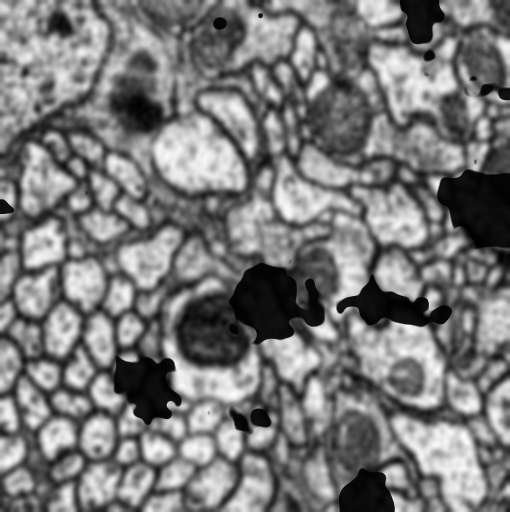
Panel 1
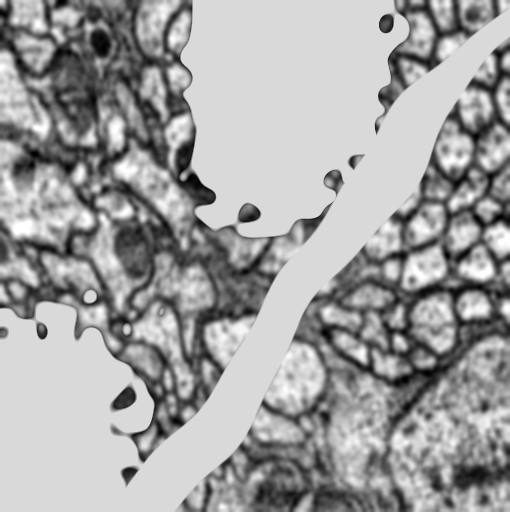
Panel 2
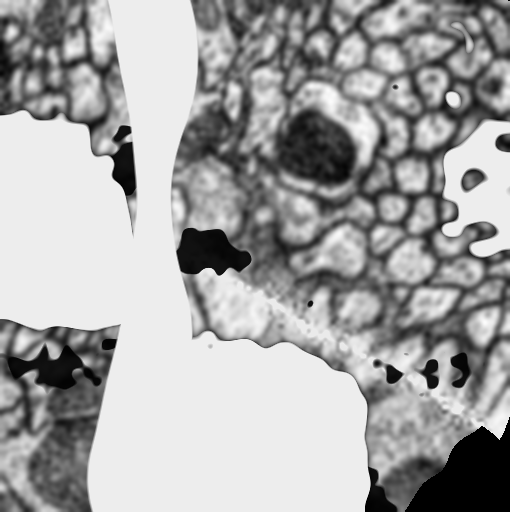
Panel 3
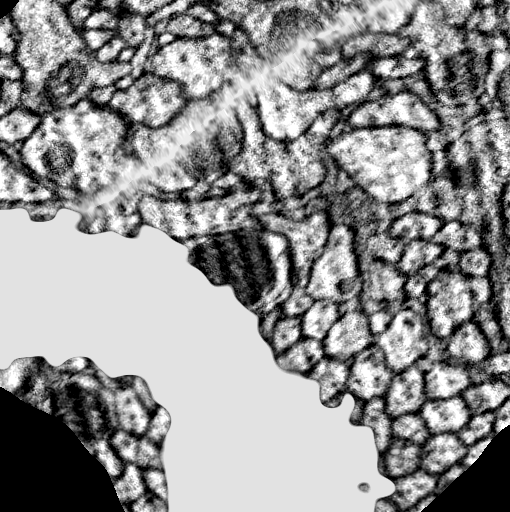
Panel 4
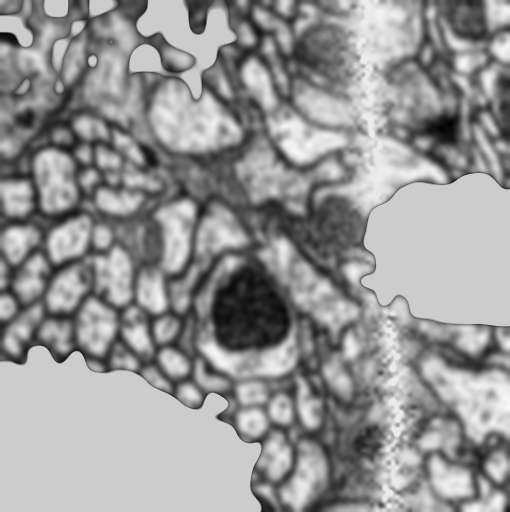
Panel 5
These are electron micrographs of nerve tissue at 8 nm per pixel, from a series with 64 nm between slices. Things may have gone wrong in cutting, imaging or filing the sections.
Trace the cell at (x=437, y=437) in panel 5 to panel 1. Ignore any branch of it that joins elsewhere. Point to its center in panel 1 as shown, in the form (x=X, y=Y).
(x=394, y=476)

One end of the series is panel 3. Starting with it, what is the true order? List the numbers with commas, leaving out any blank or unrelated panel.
3, 1, 4, 2, 5

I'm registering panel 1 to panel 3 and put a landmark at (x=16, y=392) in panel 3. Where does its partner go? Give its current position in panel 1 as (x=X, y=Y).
(x=269, y=9)

